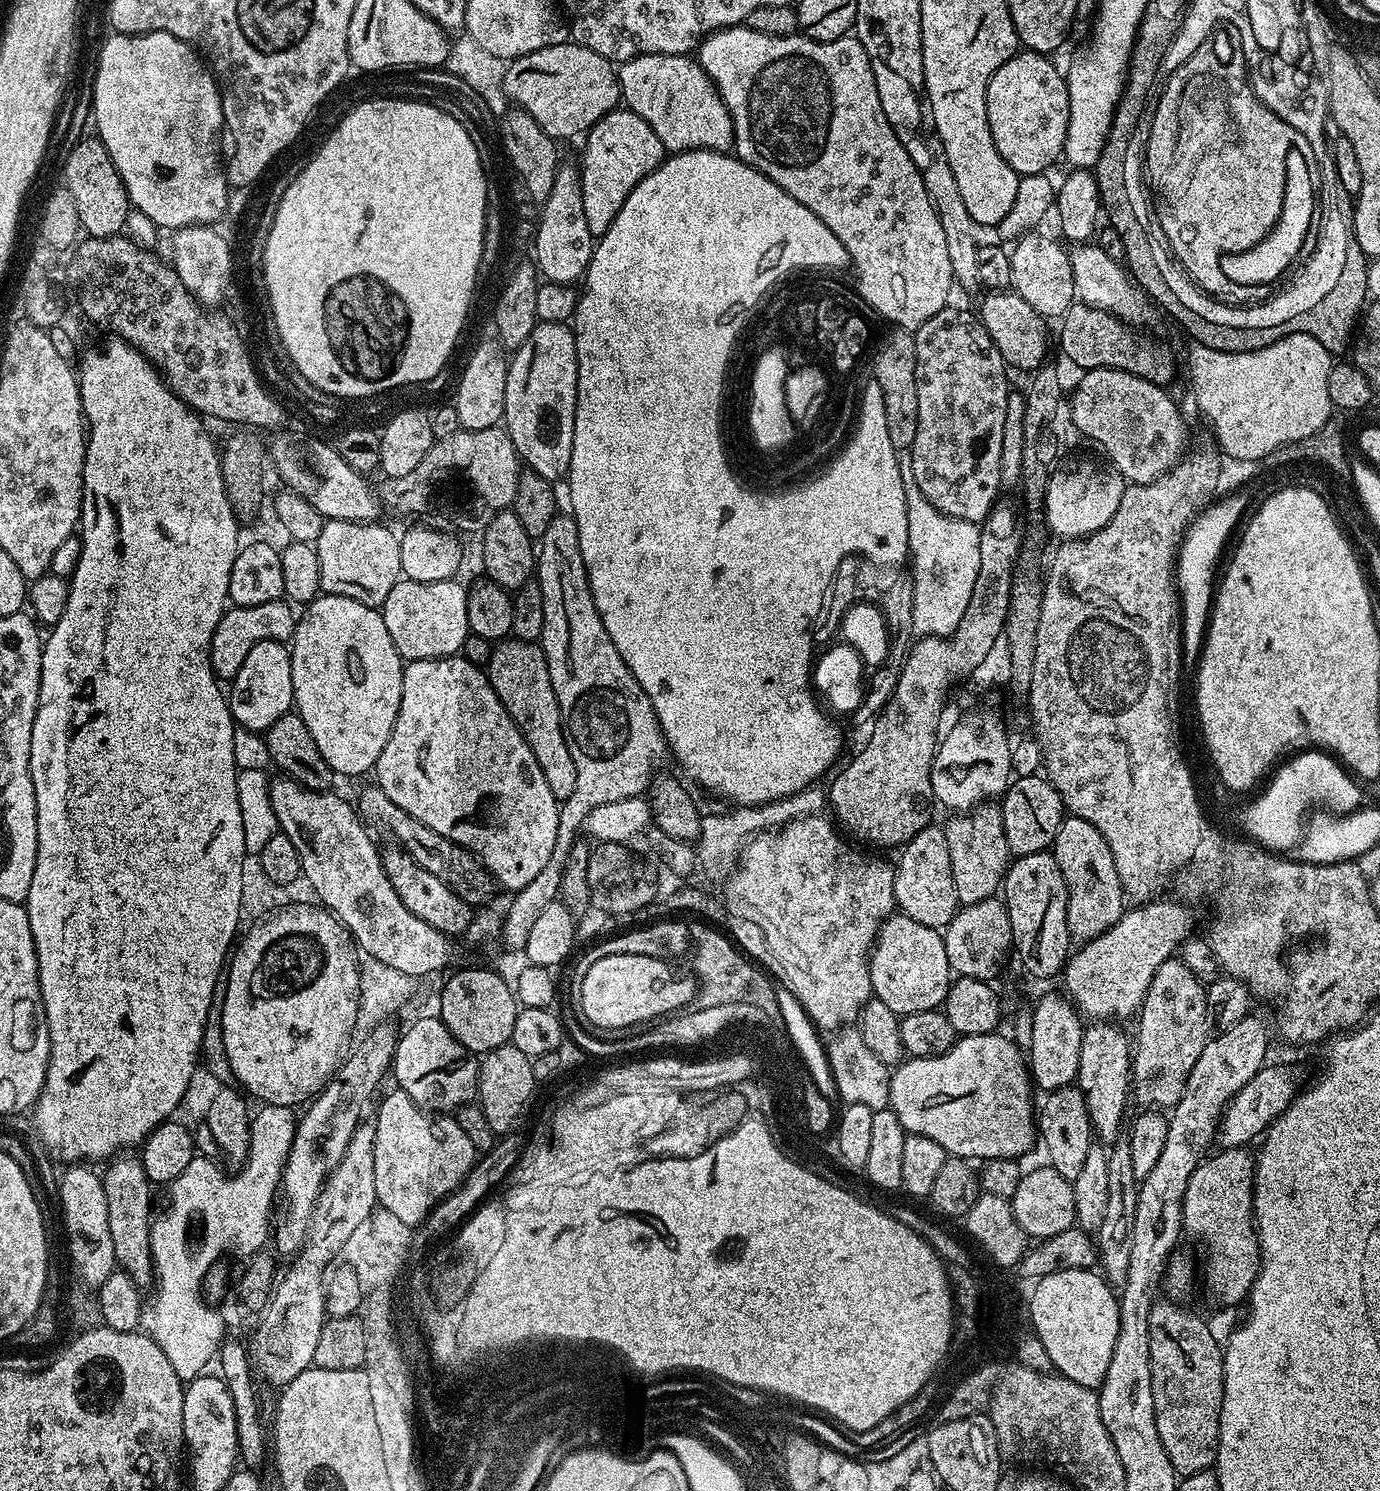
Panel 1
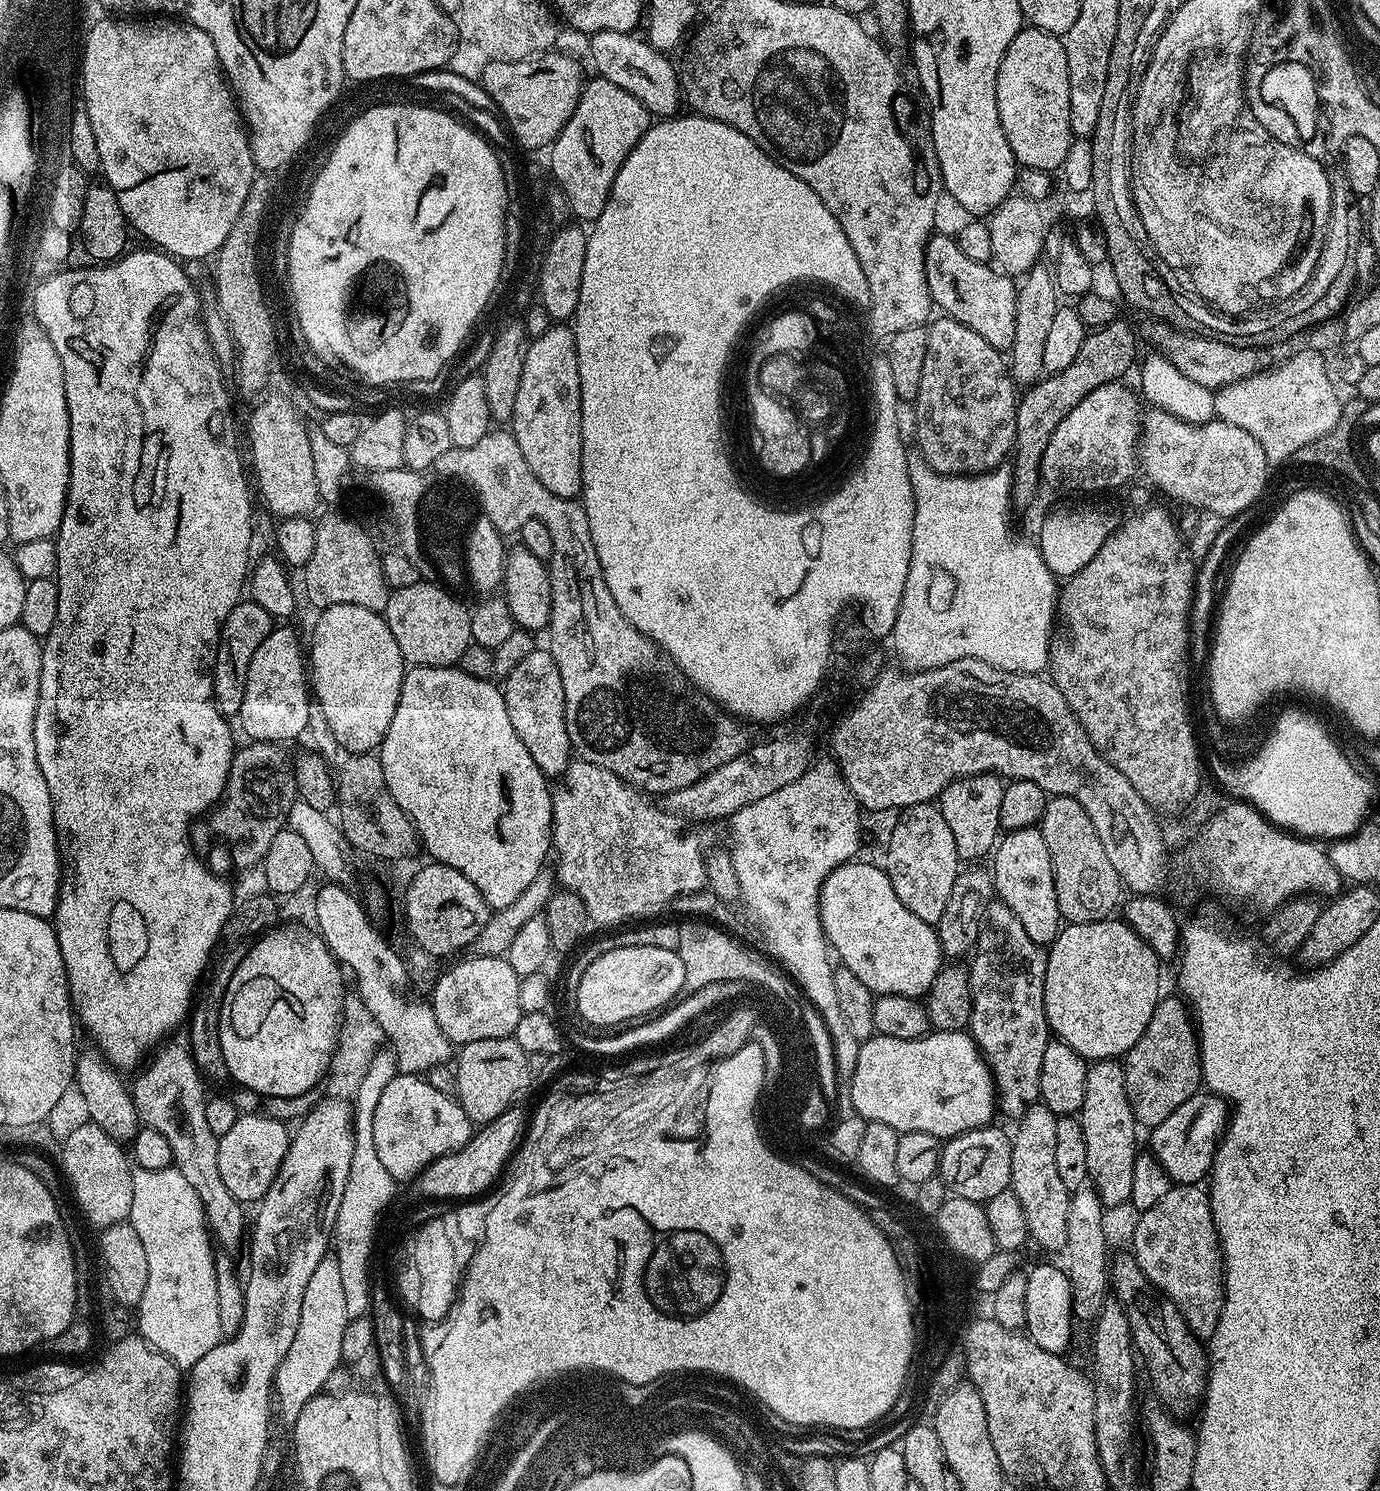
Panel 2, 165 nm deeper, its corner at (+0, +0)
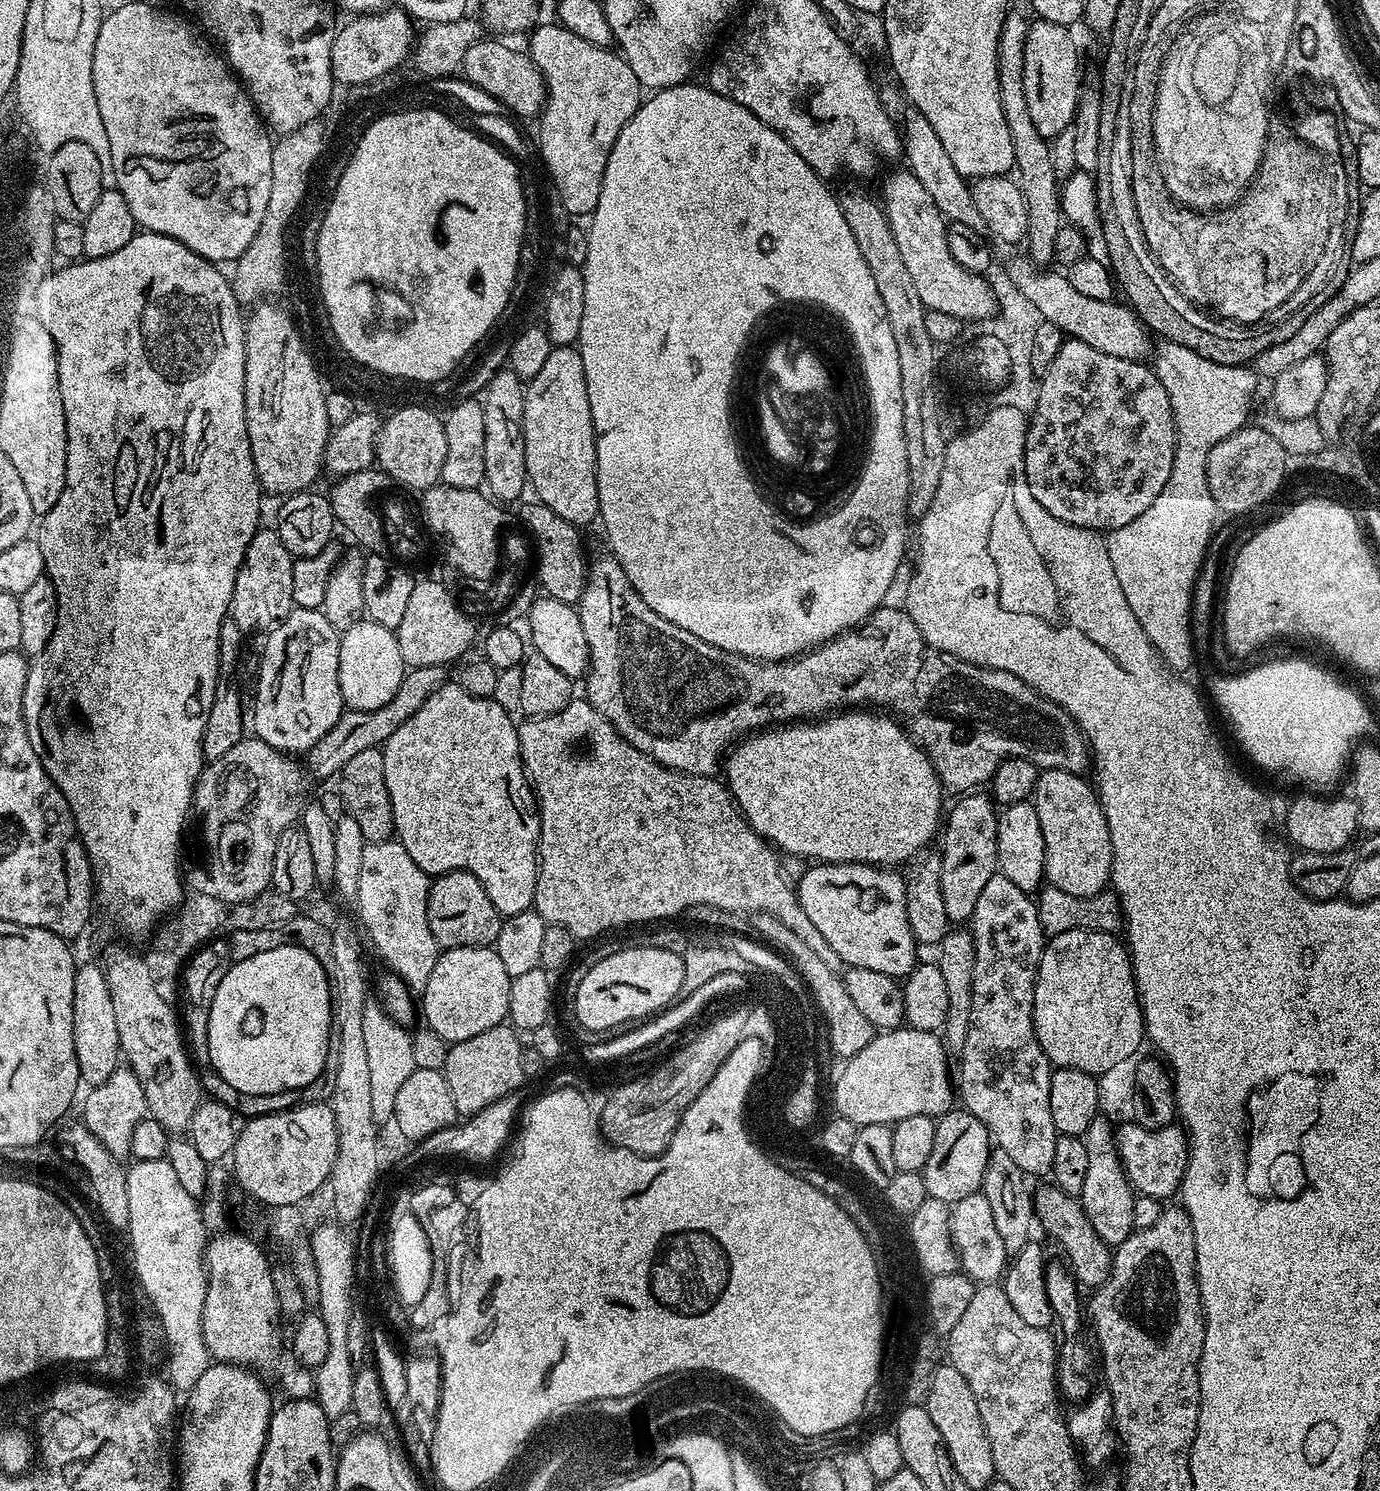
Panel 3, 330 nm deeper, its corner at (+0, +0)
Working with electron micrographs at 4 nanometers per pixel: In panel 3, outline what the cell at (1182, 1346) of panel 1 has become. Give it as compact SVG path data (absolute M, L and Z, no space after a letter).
M1044 1182L1040 1189L1035 1189L1032 1205L1036 1208L1036 1218L1041 1229L1045 1228L1056 1239L1058 1247L1064 1251L1063 1259L1070 1265L1071 1273L1076 1280L1088 1290L1095 1290L1106 1282L1112 1269L1113 1249L1090 1226L1090 1218L1086 1218L1086 1210L1079 1199L1066 1194L1051 1182Z

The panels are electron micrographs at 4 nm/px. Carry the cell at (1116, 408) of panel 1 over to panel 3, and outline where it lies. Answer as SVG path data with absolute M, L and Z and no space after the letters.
M1245 426L1222 438L1208 459L1208 481L1214 502L1221 513L1248 512L1268 500L1280 488L1290 457L1284 448L1263 426Z

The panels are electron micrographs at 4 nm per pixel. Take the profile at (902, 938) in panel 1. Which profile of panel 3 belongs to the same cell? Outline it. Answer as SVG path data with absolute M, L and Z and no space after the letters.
M816 862L804 872L800 884L795 885L797 896L800 898L802 910L818 926L818 930L834 946L838 958L842 958L848 968L865 968L878 970L878 974L907 978L916 967L918 945L914 934L910 930L910 918L906 918L906 883L899 871L888 866L875 864L829 864Z

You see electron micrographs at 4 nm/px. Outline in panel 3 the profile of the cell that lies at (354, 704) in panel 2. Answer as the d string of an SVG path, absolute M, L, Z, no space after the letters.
M360 618L342 632L338 654L338 686L342 686L342 698L351 711L365 712L386 706L386 702L398 694L398 686L402 686L405 671L406 665L398 650L393 629Z

